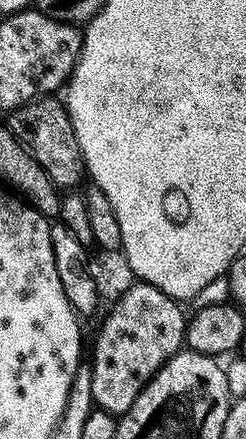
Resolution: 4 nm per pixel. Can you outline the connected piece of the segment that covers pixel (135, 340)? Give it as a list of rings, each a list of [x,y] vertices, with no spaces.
[[[135,282],[123,297],[110,305],[111,313],[103,320],[95,336],[93,398],[96,409],[118,418],[137,402],[137,394],[165,366],[173,354],[184,347],[188,317],[183,316],[180,301],[166,296],[157,286]]]

